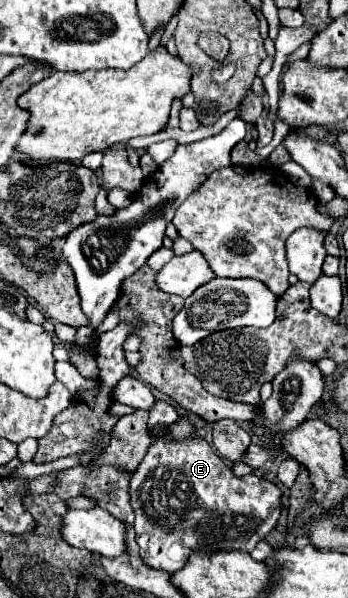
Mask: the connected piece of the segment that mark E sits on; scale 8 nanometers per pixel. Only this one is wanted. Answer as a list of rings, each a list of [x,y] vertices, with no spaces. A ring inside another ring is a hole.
[[[202,437],[182,443],[156,441],[150,445],[146,457],[130,479],[130,505],[136,513],[134,531],[140,545],[142,559],[154,567],[168,573],[180,571],[192,553],[206,551],[252,551],[260,539],[264,539],[276,525],[280,515],[280,489],[270,481],[252,475],[236,477],[224,459],[210,447]]]

